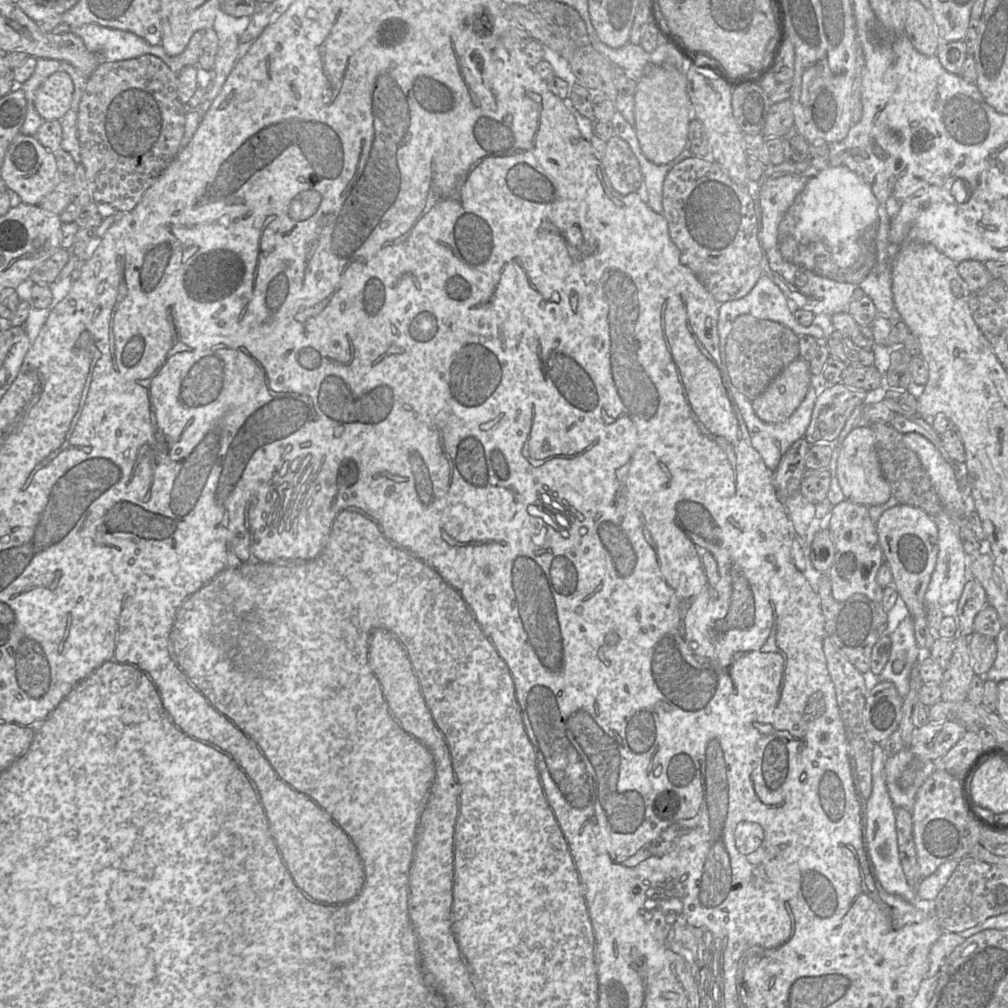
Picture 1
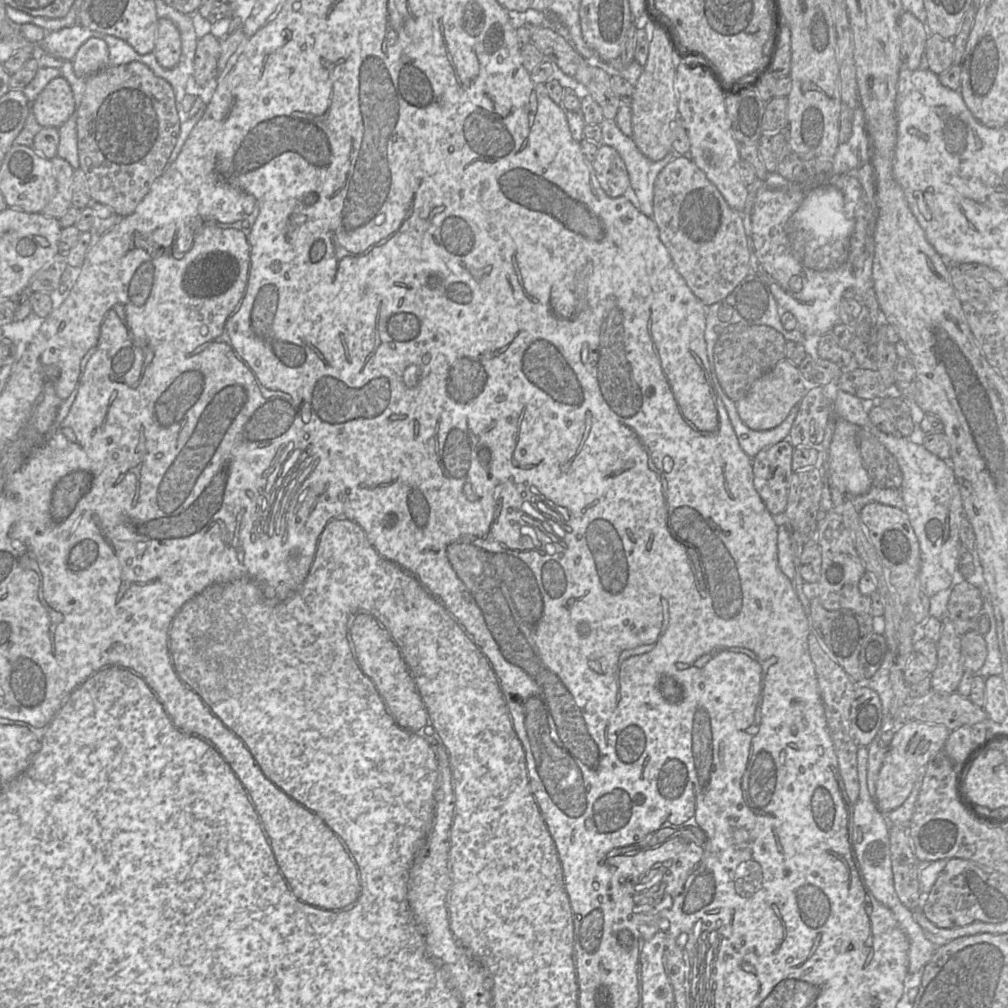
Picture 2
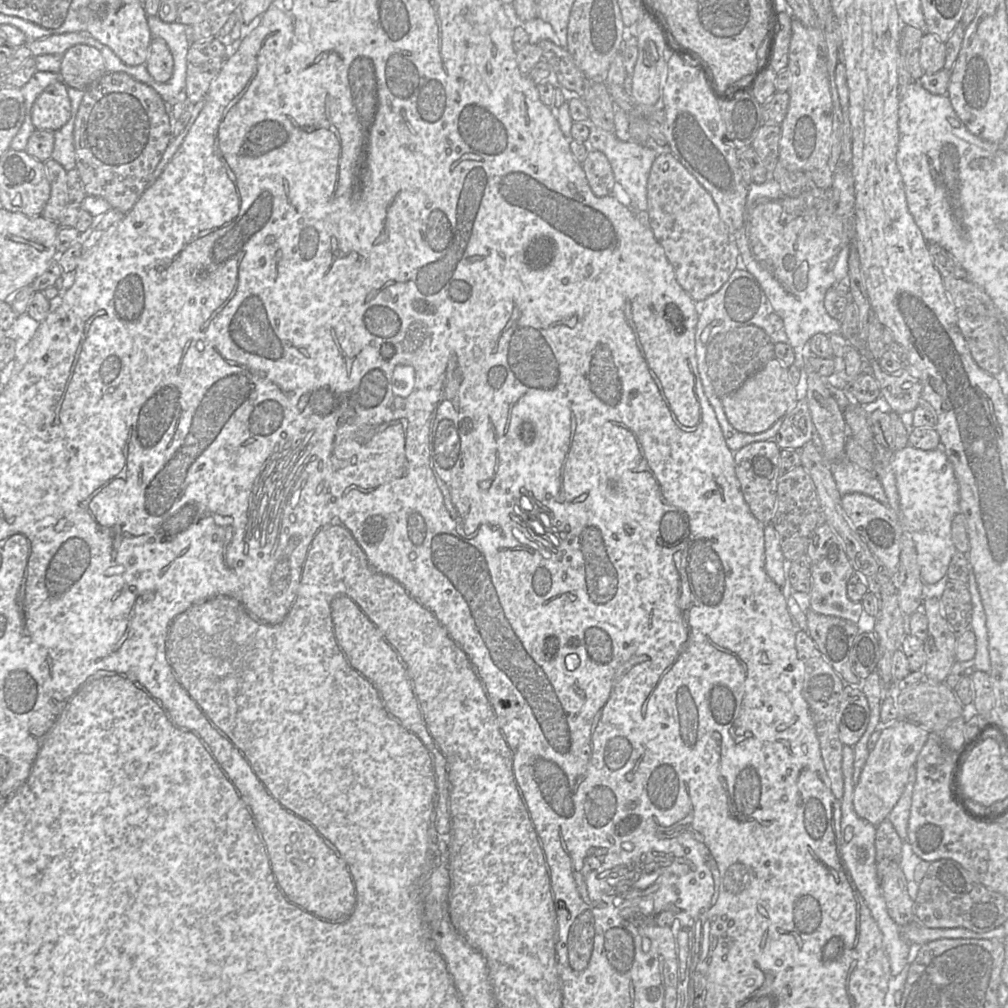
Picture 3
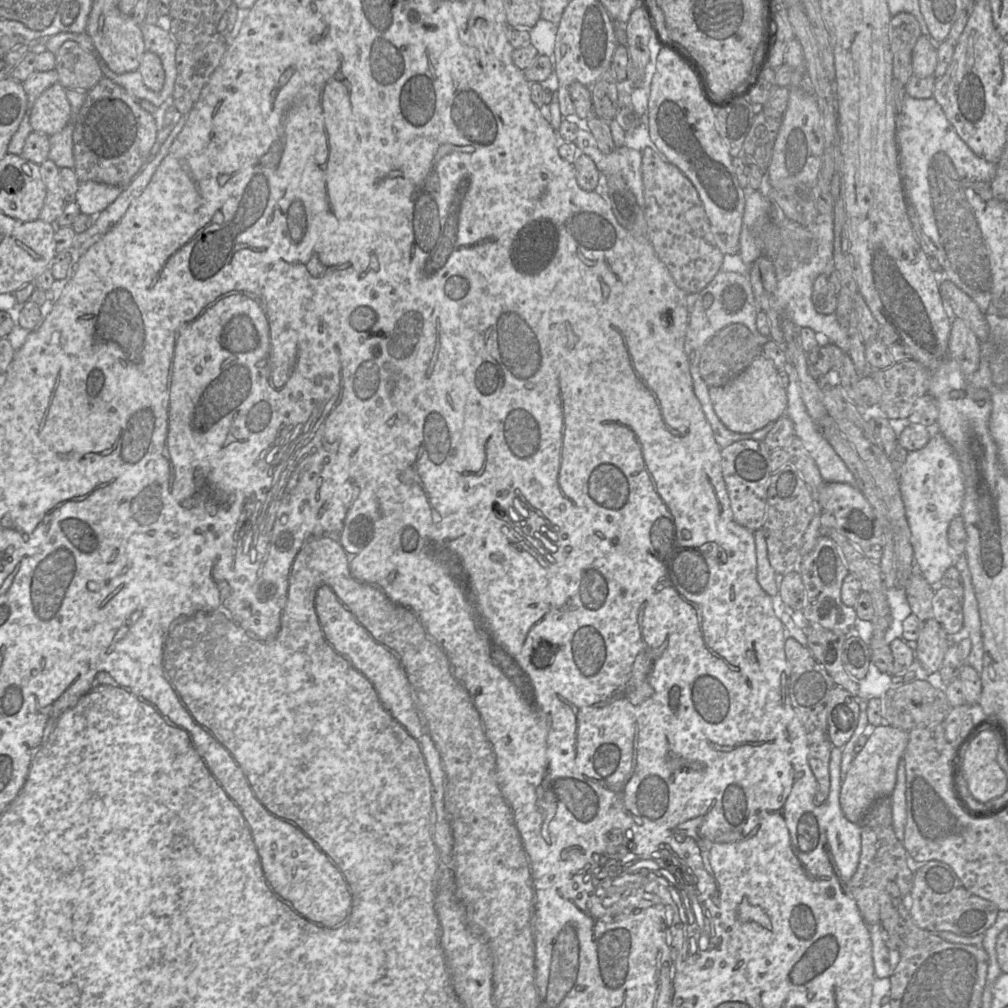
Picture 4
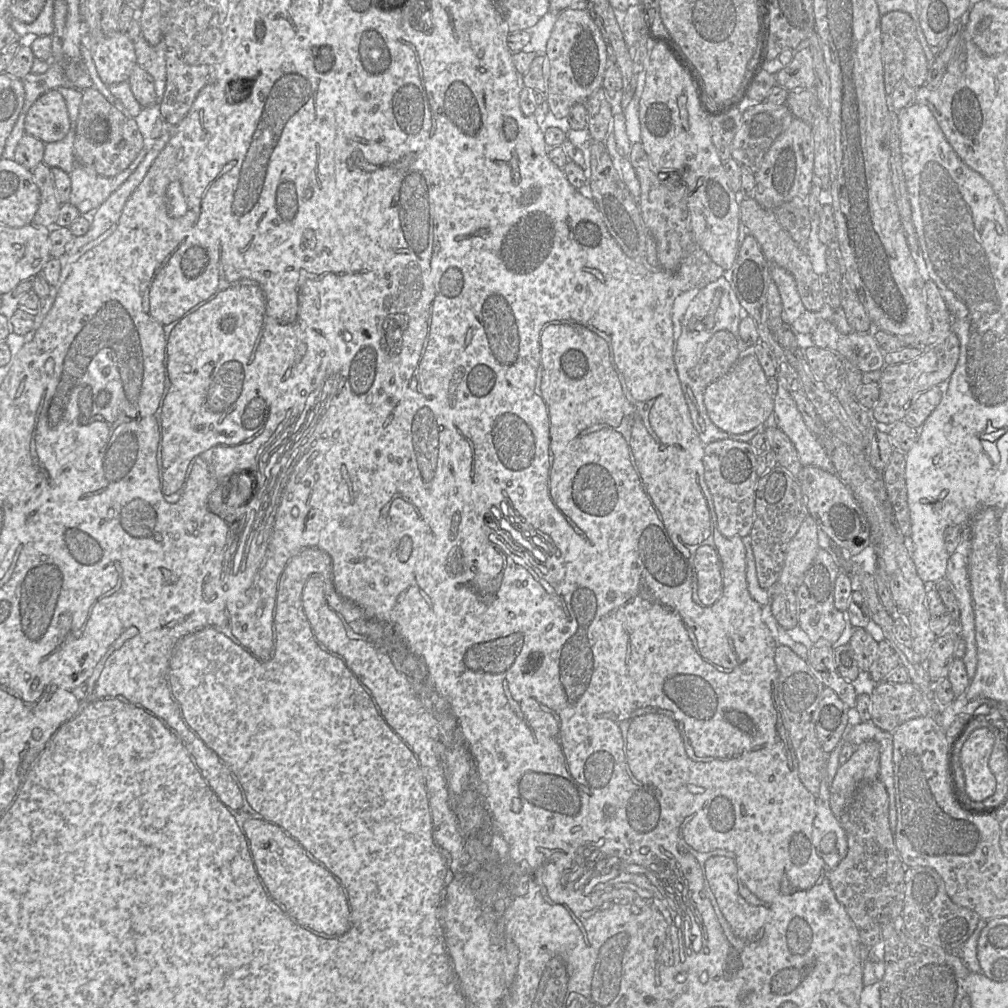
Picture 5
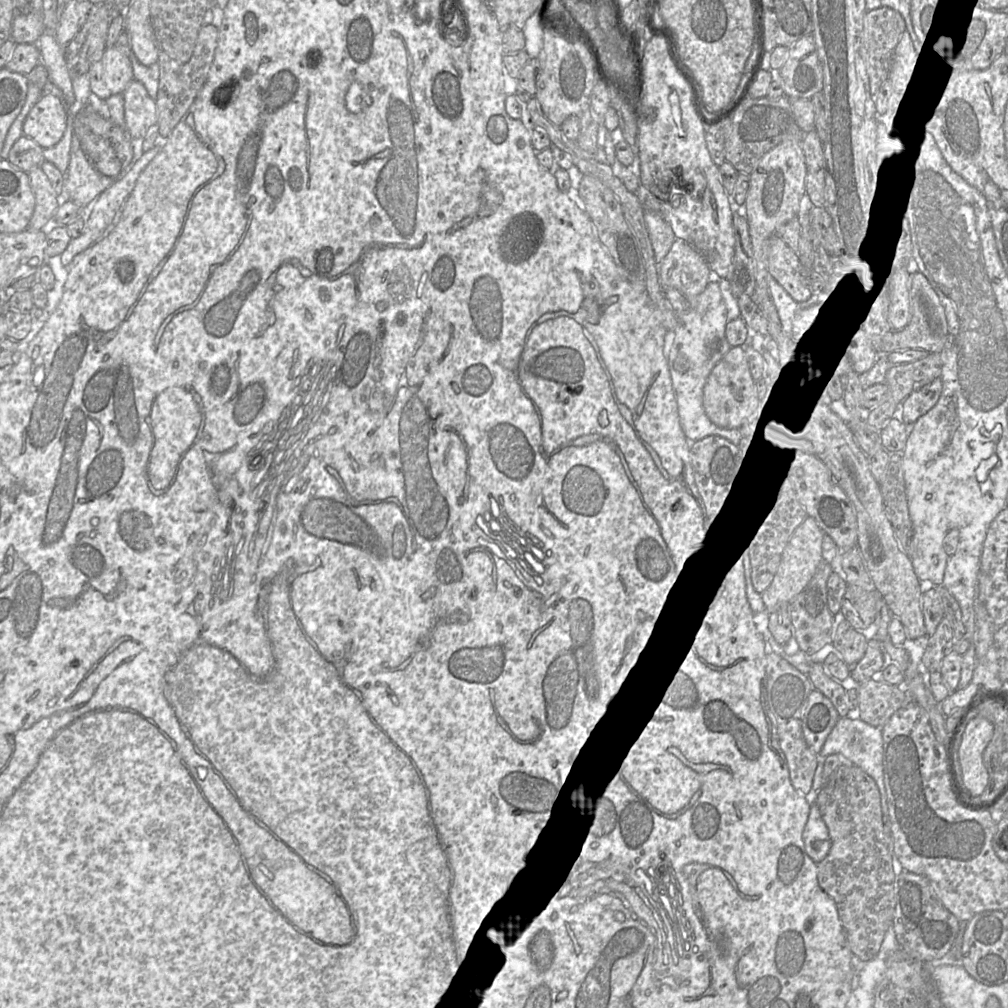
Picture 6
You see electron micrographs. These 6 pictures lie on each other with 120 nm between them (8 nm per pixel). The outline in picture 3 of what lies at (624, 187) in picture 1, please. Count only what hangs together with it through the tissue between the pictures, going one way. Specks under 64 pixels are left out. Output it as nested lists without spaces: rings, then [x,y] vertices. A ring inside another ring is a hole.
[[[589,150],[581,166],[591,192],[599,197],[611,196],[616,180],[607,157],[600,151]]]

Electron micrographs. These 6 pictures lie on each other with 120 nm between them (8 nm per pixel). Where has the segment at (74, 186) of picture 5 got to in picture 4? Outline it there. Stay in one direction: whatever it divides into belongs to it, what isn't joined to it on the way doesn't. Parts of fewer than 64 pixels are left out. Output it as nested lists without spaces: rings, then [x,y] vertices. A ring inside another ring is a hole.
[[[95,181],[80,182],[76,193],[75,202],[79,205],[81,213],[93,217],[93,223],[94,223],[94,217],[97,216],[102,211],[104,211],[111,203],[113,203],[116,200],[116,198],[121,194],[124,188],[125,187],[113,186],[113,185],[108,185],[108,184],[99,183]]]

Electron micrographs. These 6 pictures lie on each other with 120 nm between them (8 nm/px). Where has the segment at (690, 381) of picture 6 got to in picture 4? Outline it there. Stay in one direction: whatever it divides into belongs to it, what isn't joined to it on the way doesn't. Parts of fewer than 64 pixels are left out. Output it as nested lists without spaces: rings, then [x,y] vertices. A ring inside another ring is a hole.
[[[720,271],[712,281],[698,293],[698,299],[689,315],[684,351],[687,357],[692,388],[701,405],[704,415],[711,426],[714,440],[720,448],[725,448],[733,442],[746,439],[763,441],[767,433],[773,428],[773,424],[768,424],[760,430],[748,434],[739,434],[730,431],[715,414],[709,396],[709,387],[701,378],[699,372],[699,362],[705,346],[713,336],[724,327],[731,324],[743,324],[748,327],[754,335],[760,335],[756,325],[757,314],[758,304],[755,301],[748,275]]]

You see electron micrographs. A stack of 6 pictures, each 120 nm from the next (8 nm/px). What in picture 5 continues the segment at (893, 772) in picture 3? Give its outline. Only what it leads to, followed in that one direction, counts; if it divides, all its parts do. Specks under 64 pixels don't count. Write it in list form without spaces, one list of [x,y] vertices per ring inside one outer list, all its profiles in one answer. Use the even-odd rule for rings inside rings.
[[[866,740],[852,756],[841,764],[829,785],[830,808],[839,817],[859,783],[868,779],[879,779],[880,746],[875,740]]]

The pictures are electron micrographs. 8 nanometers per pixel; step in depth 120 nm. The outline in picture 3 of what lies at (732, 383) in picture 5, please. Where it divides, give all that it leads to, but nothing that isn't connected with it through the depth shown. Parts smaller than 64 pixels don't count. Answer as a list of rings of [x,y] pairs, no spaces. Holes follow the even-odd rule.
[[[779,360],[768,361],[735,392],[721,398],[730,425],[742,433],[759,434],[782,419],[798,400],[796,386],[791,382],[788,367]]]

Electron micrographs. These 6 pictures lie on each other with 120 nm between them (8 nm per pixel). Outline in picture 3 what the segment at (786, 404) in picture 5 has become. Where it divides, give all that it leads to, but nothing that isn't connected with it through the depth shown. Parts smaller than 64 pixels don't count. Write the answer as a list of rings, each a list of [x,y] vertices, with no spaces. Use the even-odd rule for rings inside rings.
[[[848,459],[828,462],[830,462],[829,468],[837,489],[842,496],[849,493],[860,493],[883,505],[888,505],[882,484],[874,472],[861,469]]]

